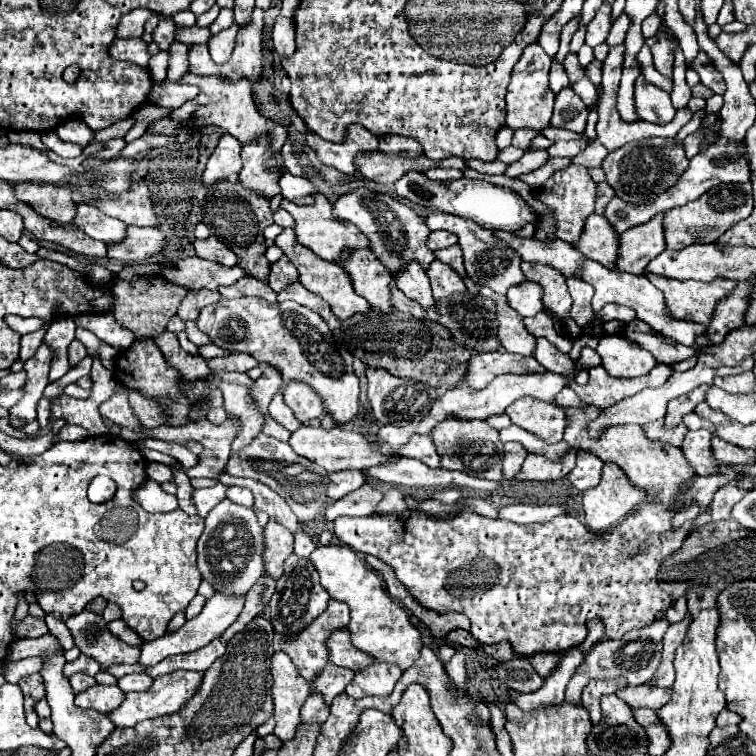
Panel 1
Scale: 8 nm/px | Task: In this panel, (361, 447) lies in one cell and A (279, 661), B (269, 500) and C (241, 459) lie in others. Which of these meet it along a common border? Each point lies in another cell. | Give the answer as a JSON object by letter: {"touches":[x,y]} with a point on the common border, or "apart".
{"A":"apart","B":"apart","C":{"touches":[306,458]}}

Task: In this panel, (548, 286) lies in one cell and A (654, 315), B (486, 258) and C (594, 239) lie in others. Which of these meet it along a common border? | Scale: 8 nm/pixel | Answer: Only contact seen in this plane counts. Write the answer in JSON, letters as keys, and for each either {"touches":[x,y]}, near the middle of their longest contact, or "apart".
{"A":{"touches":[546,265]},"B":{"touches":[522,270]},"C":"apart"}

